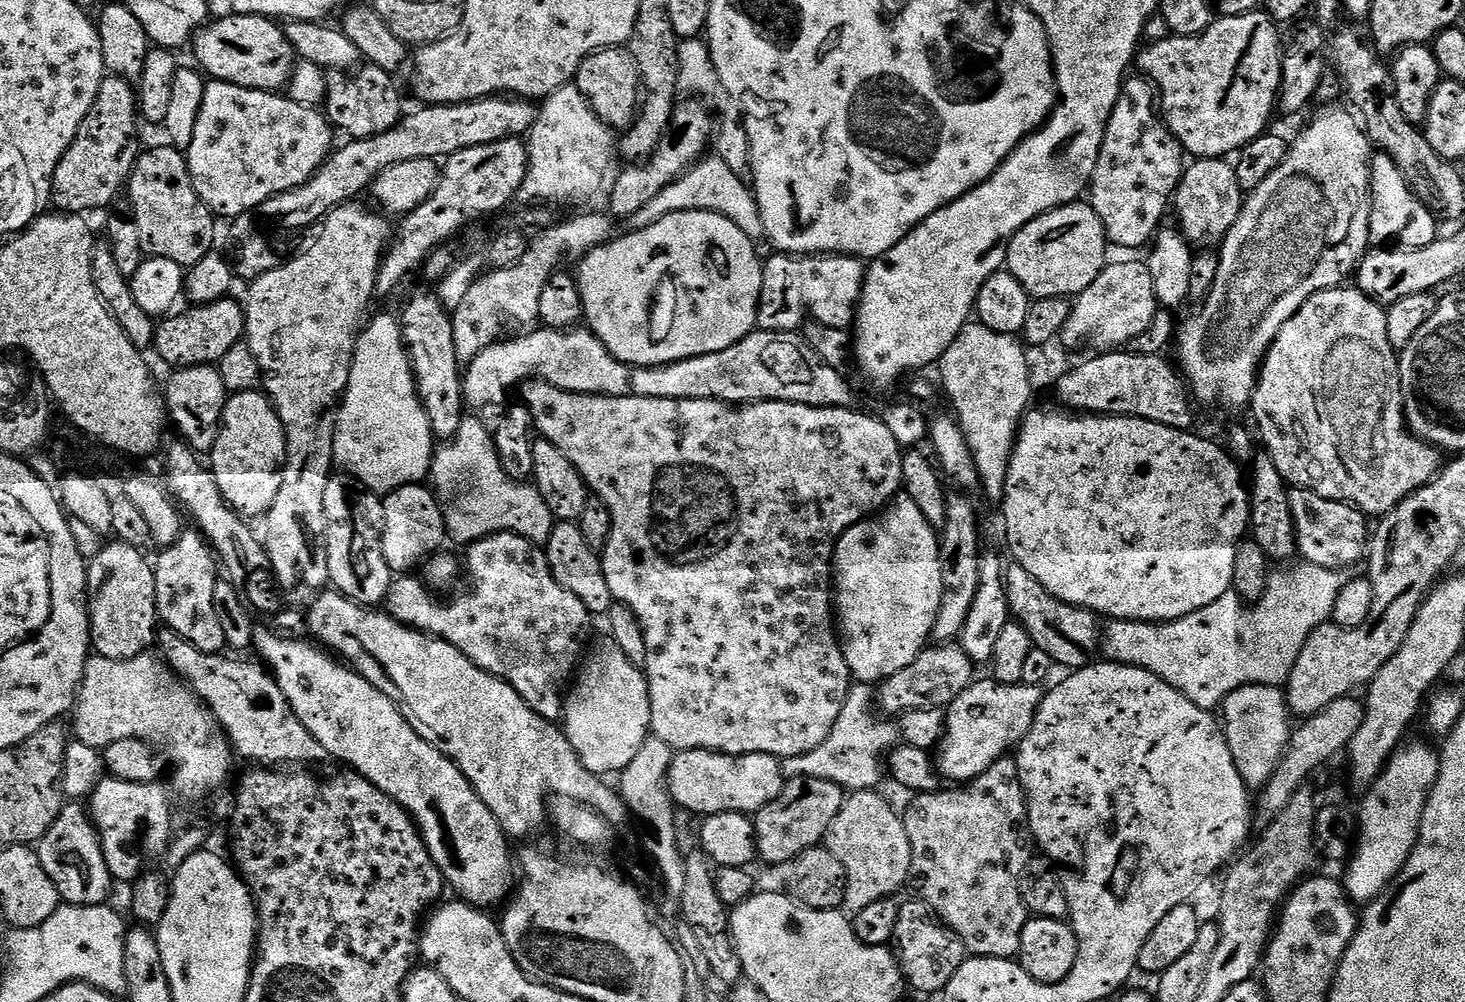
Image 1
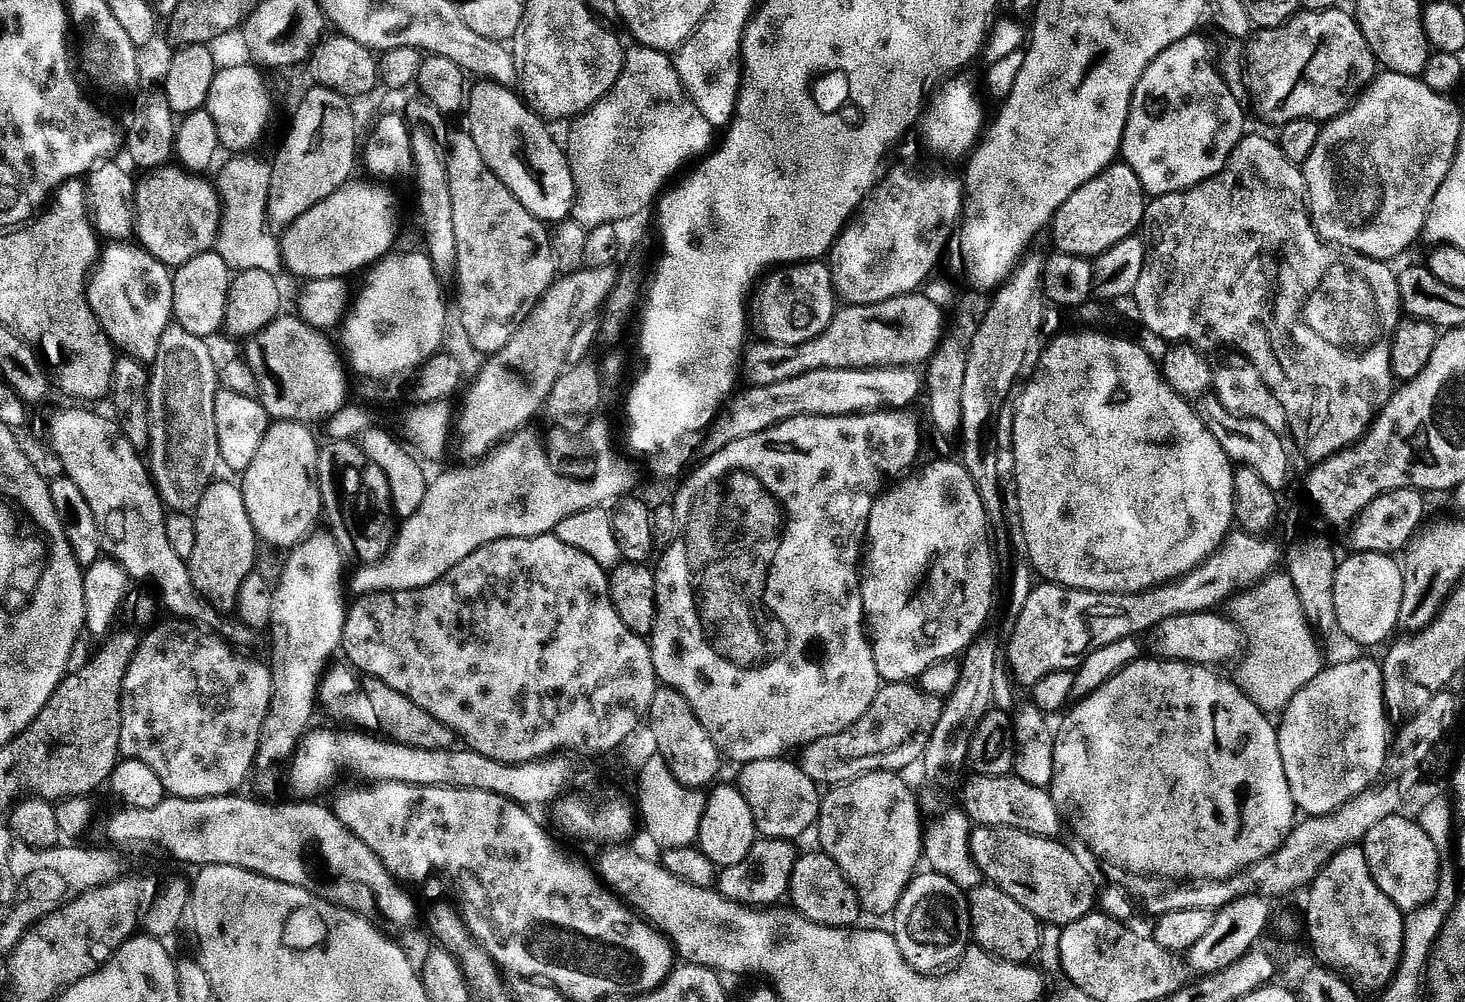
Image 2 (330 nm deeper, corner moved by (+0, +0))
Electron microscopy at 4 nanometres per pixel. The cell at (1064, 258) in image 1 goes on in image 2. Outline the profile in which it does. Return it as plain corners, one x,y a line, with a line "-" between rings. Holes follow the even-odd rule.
1131,170
1107,173
1108,184
1093,182
1082,186
1060,207
1054,217
1054,229
1060,235
1060,248
1074,250
1075,255
1095,258
1133,235
1135,224
1146,220
1146,196

